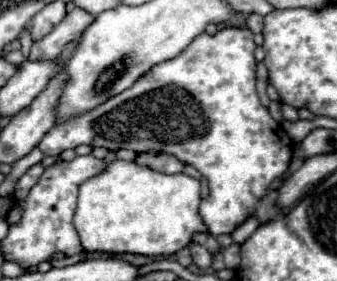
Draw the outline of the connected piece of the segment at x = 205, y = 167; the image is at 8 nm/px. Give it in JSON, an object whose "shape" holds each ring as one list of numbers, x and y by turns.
{"shape":[[227,26,213,36,203,32,179,56,155,64,135,86,79,118,55,124,43,136,39,150,45,156,59,156,63,150,87,144,111,152,125,148,137,154,171,154,195,166,209,182,209,198,199,206,209,234,231,234,251,214,257,214,261,222,273,220,281,210,273,206,273,200,261,198,267,186,287,172,293,144,259,102,253,52,249,28]]}

